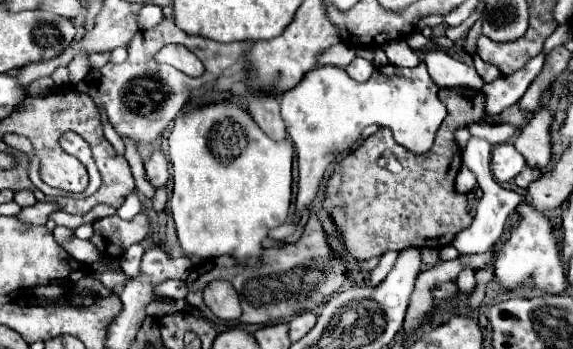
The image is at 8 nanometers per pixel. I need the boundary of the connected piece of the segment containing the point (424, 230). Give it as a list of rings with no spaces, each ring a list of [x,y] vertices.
[[[456,87],[440,89],[438,97],[446,105],[448,115],[436,133],[432,149],[424,153],[424,157],[412,157],[412,153],[396,145],[392,131],[382,127],[378,133],[370,135],[356,151],[336,163],[334,173],[326,183],[326,197],[322,201],[322,209],[332,217],[352,259],[366,261],[372,257],[380,257],[386,251],[402,251],[408,247],[442,249],[450,245],[452,239],[472,223],[472,217],[466,211],[466,195],[460,195],[454,189],[454,179],[462,165],[462,151],[454,141],[454,131],[484,119],[484,95],[474,89]]]

